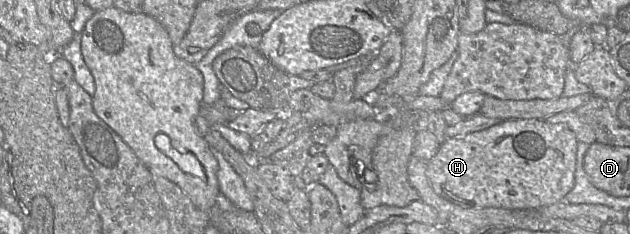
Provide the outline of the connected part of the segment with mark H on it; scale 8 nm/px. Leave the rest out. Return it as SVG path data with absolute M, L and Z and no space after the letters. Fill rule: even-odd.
M507 119L482 131L447 138L427 163L426 177L437 195L464 208L537 210L560 202L573 189L577 143L564 124Z

